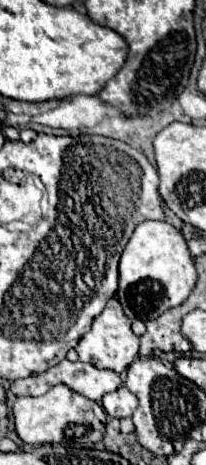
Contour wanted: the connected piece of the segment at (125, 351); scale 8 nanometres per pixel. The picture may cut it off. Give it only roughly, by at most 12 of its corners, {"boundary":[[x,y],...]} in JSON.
{"boundary":[[115,298],[79,340],[81,362],[123,374],[139,336]]}

